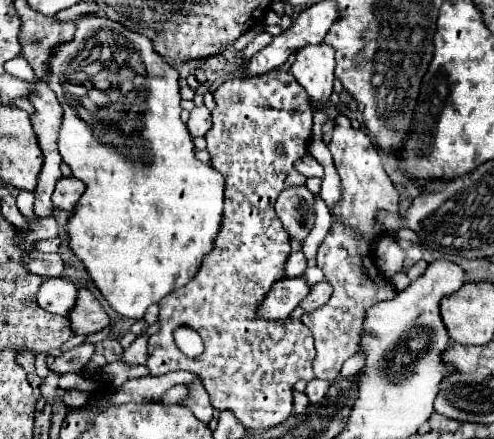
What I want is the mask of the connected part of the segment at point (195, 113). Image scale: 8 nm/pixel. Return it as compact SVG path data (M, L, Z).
M205 106L193 108L191 110L191 118L187 122L187 128L191 132L191 136L205 136L211 130L211 112Z

